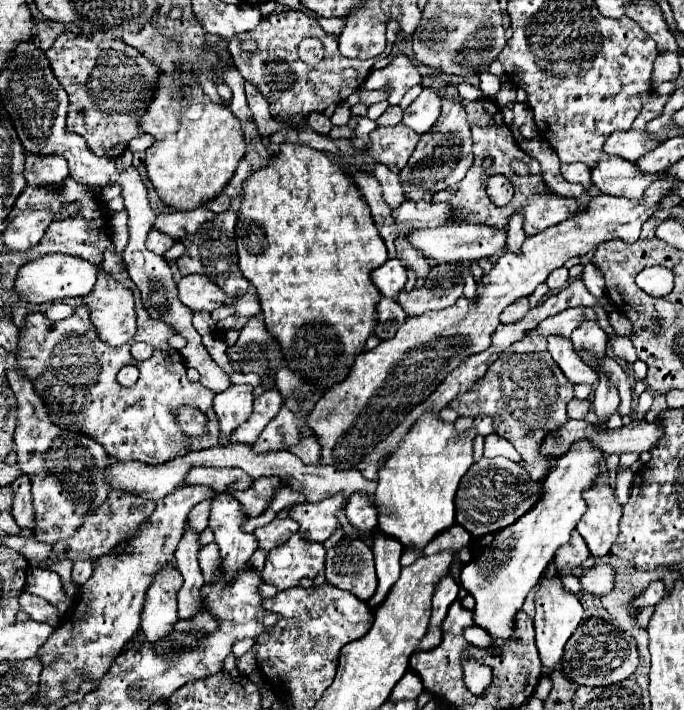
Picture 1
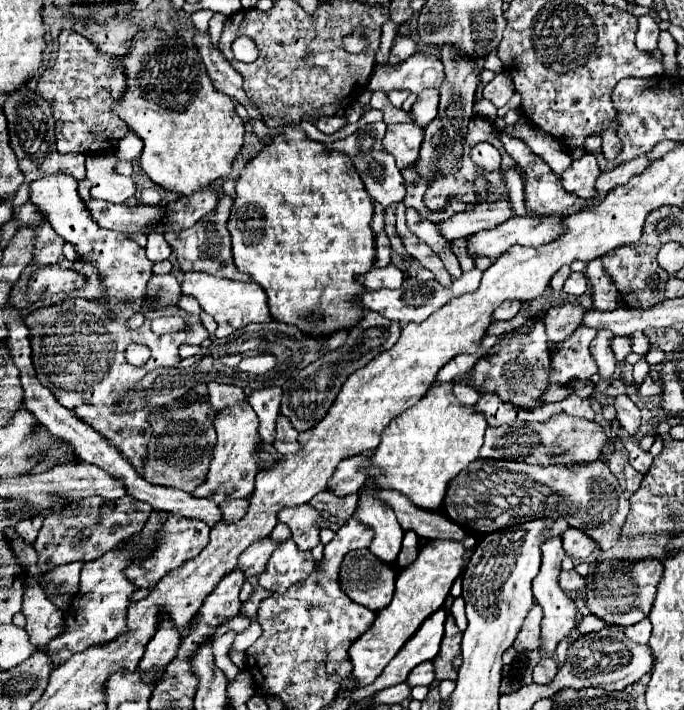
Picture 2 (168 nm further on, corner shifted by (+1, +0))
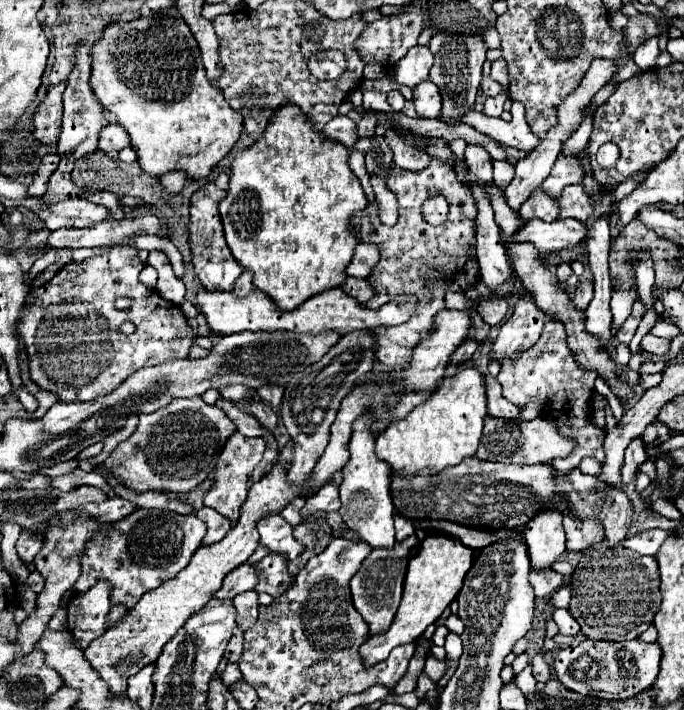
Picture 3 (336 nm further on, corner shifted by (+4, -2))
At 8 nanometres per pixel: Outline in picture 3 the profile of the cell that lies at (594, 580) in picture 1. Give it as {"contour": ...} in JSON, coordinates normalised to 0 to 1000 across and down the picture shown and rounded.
{"contour":[[[778,803],[775,806],[775,823],[781,828],[781,837],[795,842],[807,839],[825,820],[825,811],[810,803]]]}

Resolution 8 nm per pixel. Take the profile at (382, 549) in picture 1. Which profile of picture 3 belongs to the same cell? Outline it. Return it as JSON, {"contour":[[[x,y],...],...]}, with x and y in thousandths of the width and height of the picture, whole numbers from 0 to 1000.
{"contour":[[[526,586],[515,600],[515,617],[512,617],[512,651],[500,659],[500,682],[497,682],[497,727],[503,730],[506,741],[523,755],[538,763],[544,772],[561,772],[570,775],[579,766],[576,758],[576,710],[570,699],[570,682],[573,682],[573,659],[553,648],[547,639],[547,614],[538,606],[541,586]]]}

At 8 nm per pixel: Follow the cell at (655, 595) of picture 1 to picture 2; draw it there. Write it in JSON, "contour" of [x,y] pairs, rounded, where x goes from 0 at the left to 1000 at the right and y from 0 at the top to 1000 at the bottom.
{"contour":[[[885,786],[882,792],[873,792],[870,803],[864,806],[864,814],[858,811],[858,825],[855,825],[858,856],[864,859],[864,865],[885,873],[887,879],[925,882],[949,868],[966,811],[969,811],[969,794],[961,786],[928,789],[914,800],[908,786]]]}

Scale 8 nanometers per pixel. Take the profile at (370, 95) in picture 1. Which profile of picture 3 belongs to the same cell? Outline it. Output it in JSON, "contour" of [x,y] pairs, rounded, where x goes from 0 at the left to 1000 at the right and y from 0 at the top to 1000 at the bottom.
{"contour":[[[605,65],[599,73],[582,85],[582,90],[573,99],[573,115],[596,124],[608,124],[611,118],[623,115],[632,96],[632,73],[626,65]]]}

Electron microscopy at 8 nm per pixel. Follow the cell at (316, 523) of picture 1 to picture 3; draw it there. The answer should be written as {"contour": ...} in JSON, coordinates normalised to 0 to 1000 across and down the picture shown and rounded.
{"contour":[[[409,724],[406,727],[389,727],[377,735],[380,749],[380,766],[392,769],[404,780],[415,780],[424,789],[442,780],[442,766],[430,761],[430,741],[421,738]]]}

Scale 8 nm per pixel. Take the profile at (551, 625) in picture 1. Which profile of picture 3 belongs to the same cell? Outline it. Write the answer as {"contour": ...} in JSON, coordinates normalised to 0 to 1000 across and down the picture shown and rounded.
{"contour":[[[798,718],[766,744],[766,761],[772,769],[778,800],[798,803],[825,780],[825,744],[822,724],[813,718]]]}

